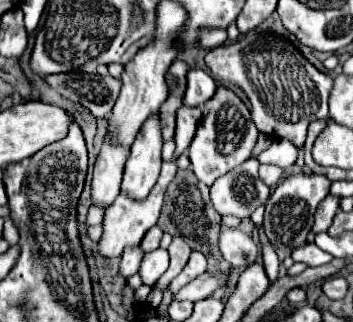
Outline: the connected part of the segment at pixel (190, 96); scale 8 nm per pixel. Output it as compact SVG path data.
M191 69L183 103L187 107L203 107L213 97L215 91L217 91L217 85L209 73L205 73L201 69Z

